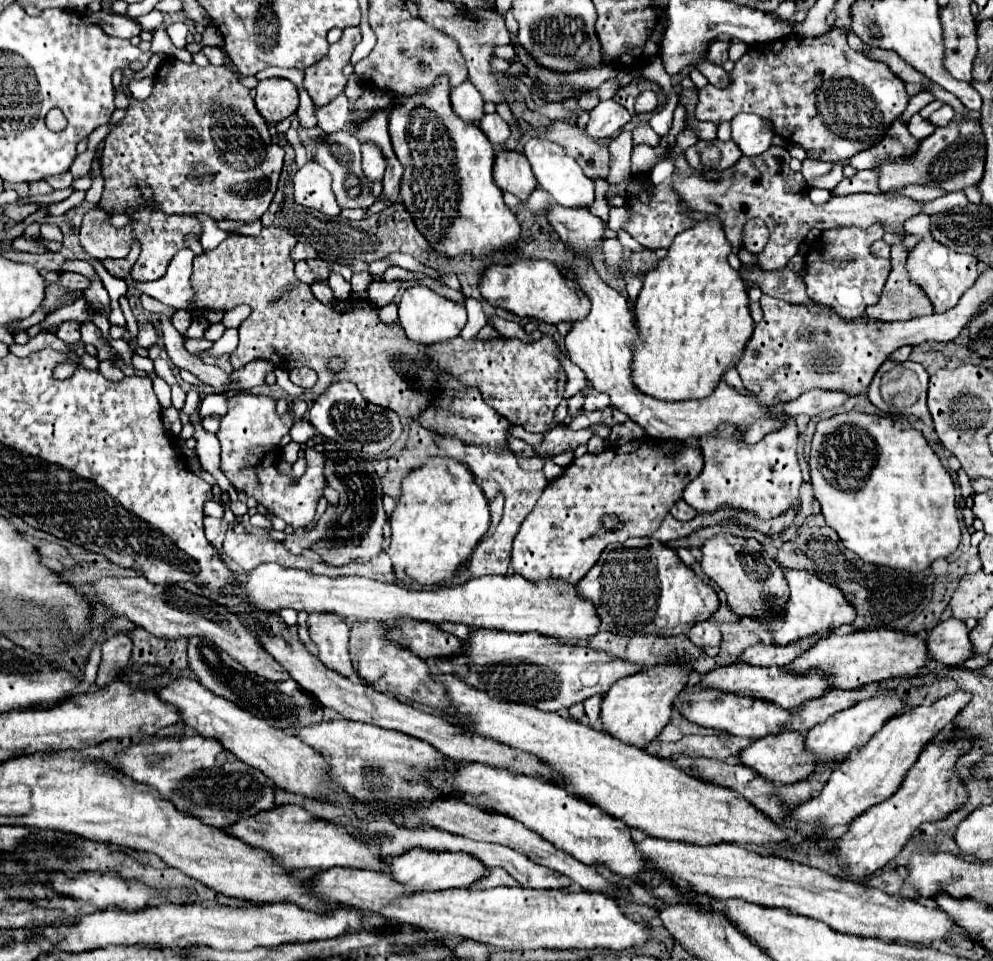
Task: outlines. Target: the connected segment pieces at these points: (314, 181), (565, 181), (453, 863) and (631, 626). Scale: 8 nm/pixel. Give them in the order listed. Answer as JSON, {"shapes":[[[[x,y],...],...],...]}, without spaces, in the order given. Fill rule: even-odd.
{"shapes":[[[[316,161],[306,163],[294,175],[296,203],[300,203],[302,207],[318,209],[320,213],[326,213],[330,217],[338,217],[342,213],[342,207],[334,199],[330,181],[332,181],[332,177],[324,167],[320,167]]],[[[530,139],[524,145],[524,155],[528,157],[532,171],[538,179],[538,185],[548,191],[554,201],[558,201],[564,207],[588,207],[594,201],[594,181],[588,179],[580,165],[558,145],[554,145],[552,141],[544,141],[544,139]]],[[[410,849],[410,853],[402,853],[402,857],[394,857],[390,863],[390,875],[406,887],[408,893],[414,891],[436,891],[436,889],[450,889],[450,887],[468,887],[492,873],[490,867],[476,861],[466,853],[430,853],[428,849]]],[[[628,539],[630,549],[604,551],[598,563],[588,571],[588,575],[578,581],[578,595],[586,597],[598,609],[598,615],[604,625],[612,627],[618,635],[678,635],[686,633],[692,625],[706,621],[718,609],[716,591],[706,585],[692,569],[688,569],[676,555],[676,551],[668,549],[656,539]]]]}

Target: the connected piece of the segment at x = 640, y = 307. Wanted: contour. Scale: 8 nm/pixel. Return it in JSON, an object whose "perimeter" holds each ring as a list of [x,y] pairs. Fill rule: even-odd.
{"perimeter":[[[708,215],[706,221],[682,231],[670,245],[668,255],[658,263],[658,269],[644,277],[644,287],[634,309],[640,339],[632,345],[632,381],[640,393],[662,401],[702,399],[716,389],[726,369],[736,367],[742,359],[746,341],[750,341],[750,333],[754,333],[754,321],[748,311],[746,285],[738,271],[726,261],[730,251],[732,245],[726,241],[720,219]]]}

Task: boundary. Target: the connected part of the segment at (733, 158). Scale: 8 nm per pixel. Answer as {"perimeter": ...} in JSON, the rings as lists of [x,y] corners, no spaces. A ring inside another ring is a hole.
{"perimeter":[[[714,141],[714,147],[718,147],[721,153],[720,163],[718,164],[718,171],[728,169],[730,165],[734,165],[740,157],[742,157],[742,151],[738,149],[738,145],[734,145],[734,141]]]}

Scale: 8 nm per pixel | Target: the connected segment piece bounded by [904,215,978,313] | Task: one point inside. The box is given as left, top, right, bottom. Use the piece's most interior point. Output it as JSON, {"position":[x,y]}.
{"position":[944,275]}

